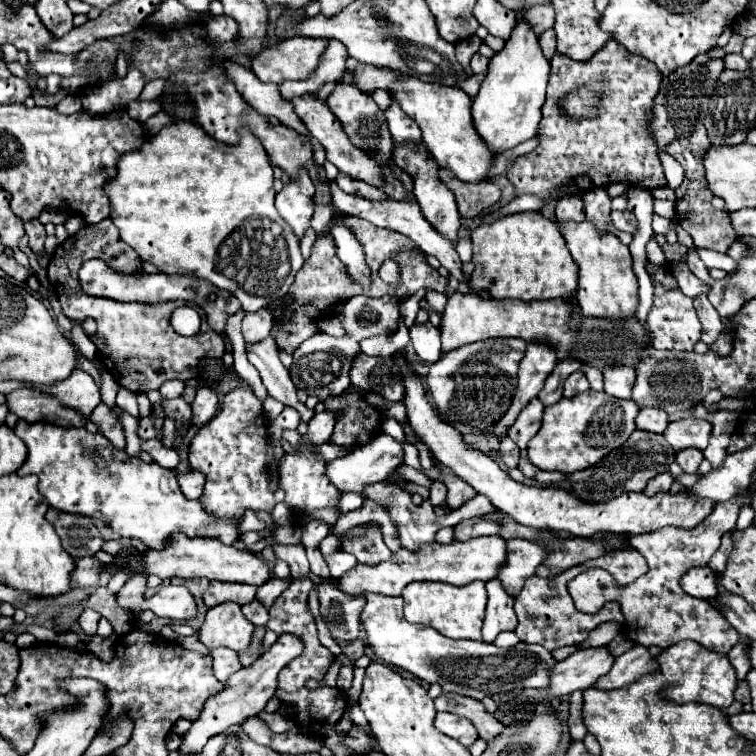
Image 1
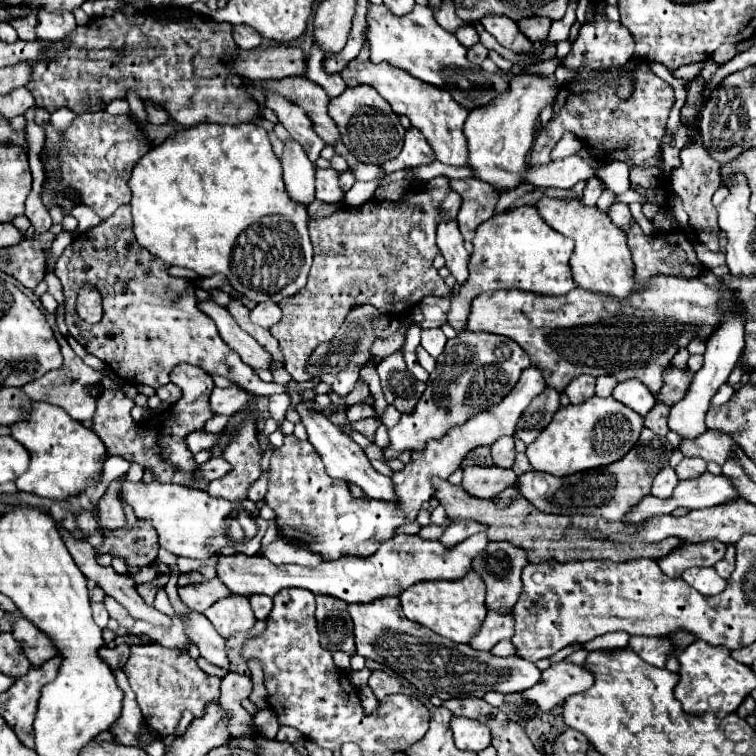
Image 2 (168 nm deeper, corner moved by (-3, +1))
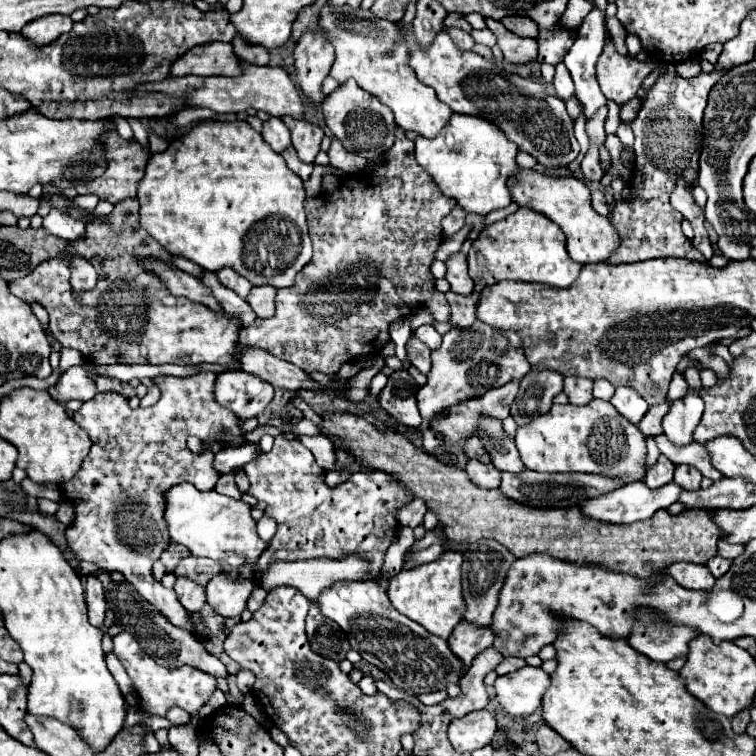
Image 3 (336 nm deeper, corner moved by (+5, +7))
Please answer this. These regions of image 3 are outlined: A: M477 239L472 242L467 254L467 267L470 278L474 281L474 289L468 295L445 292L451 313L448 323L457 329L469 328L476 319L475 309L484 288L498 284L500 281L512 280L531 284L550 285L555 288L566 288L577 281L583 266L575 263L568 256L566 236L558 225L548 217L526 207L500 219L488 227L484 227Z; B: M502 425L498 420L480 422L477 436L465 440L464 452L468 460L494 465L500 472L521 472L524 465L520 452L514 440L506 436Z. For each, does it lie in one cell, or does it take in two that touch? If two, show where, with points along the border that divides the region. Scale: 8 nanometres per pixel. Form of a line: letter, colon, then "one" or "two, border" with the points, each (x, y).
A: one
B: two, border (477, 436), (481, 438), (485, 450), (490, 455), (491, 463)

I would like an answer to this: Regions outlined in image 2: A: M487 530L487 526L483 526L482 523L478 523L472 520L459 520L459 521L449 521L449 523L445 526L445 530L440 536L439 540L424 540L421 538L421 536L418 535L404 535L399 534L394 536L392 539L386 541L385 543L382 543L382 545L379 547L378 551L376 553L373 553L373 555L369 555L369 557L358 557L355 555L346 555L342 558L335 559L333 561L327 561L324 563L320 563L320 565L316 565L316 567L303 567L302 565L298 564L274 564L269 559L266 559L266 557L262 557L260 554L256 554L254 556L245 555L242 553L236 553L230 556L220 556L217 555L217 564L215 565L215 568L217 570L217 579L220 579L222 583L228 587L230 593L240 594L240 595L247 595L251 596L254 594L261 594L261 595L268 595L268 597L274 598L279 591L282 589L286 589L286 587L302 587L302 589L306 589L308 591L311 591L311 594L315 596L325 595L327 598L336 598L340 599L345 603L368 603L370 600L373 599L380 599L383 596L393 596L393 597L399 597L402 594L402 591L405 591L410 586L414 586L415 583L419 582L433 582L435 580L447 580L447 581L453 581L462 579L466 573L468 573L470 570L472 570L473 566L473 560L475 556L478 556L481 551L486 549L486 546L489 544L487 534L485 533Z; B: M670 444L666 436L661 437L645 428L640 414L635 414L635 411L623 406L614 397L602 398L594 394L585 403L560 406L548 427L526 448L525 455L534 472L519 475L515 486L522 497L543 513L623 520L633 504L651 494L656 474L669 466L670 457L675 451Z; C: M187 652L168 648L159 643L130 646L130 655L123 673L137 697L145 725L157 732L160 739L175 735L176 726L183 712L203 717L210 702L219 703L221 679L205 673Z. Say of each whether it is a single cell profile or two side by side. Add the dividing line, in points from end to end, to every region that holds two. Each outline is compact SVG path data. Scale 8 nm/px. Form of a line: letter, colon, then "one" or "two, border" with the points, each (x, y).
A: two, border (484, 532), (474, 533), (450, 547), (438, 542)
B: two, border (644, 427), (633, 447), (615, 462), (565, 476), (534, 471)
C: one

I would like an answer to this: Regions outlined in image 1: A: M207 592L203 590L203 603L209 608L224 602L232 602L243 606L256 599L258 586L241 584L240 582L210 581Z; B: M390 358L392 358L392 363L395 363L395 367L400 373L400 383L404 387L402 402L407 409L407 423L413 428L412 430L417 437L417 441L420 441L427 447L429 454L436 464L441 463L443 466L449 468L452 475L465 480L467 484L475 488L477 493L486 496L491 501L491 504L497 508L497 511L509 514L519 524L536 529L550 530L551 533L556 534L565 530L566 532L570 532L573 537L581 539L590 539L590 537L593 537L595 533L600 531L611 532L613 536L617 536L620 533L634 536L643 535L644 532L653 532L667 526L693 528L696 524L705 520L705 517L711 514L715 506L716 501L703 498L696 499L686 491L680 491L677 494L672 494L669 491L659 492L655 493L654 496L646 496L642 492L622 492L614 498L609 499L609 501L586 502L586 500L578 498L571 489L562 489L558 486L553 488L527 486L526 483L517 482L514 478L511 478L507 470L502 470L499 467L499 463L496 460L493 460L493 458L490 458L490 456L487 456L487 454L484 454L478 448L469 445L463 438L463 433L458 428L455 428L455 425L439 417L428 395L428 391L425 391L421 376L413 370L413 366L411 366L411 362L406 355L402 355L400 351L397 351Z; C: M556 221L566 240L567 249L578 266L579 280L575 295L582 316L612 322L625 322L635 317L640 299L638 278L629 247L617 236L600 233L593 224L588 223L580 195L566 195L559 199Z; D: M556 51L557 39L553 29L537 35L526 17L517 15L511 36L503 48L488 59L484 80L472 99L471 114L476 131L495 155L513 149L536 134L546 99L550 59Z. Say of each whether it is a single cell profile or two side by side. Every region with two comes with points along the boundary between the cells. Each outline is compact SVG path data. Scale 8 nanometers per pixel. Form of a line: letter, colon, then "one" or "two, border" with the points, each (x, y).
A: one
B: one
C: two, border (586, 219), (578, 222), (558, 223)
D: two, border (539, 35), (538, 41), (541, 51), (549, 60)

